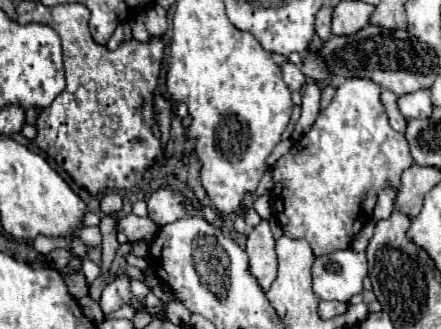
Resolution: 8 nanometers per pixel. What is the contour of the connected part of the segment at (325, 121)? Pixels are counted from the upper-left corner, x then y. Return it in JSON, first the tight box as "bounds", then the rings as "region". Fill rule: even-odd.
{"bounds":[270,78,412,256],"region":[[[348,78],[342,86],[338,86],[330,106],[318,114],[314,126],[300,138],[300,142],[292,144],[292,150],[286,156],[278,158],[270,168],[274,182],[270,204],[274,216],[280,222],[284,236],[308,240],[314,256],[348,250],[354,236],[372,218],[378,190],[388,184],[398,188],[400,174],[412,164],[406,138],[402,138],[402,132],[392,130],[388,124],[386,110],[382,110],[380,102],[380,92],[382,86],[376,82],[366,78]]]}

